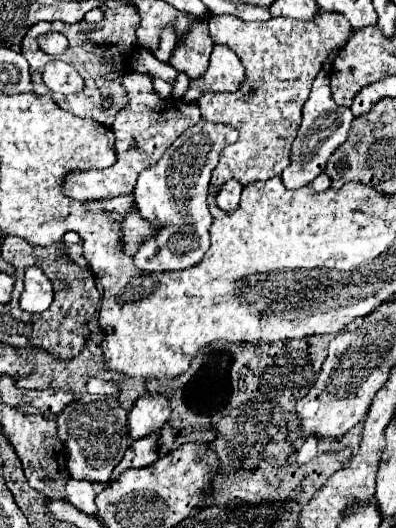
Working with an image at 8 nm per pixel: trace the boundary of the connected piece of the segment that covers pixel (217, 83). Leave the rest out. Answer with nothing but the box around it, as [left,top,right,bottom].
[182,45,244,103]

